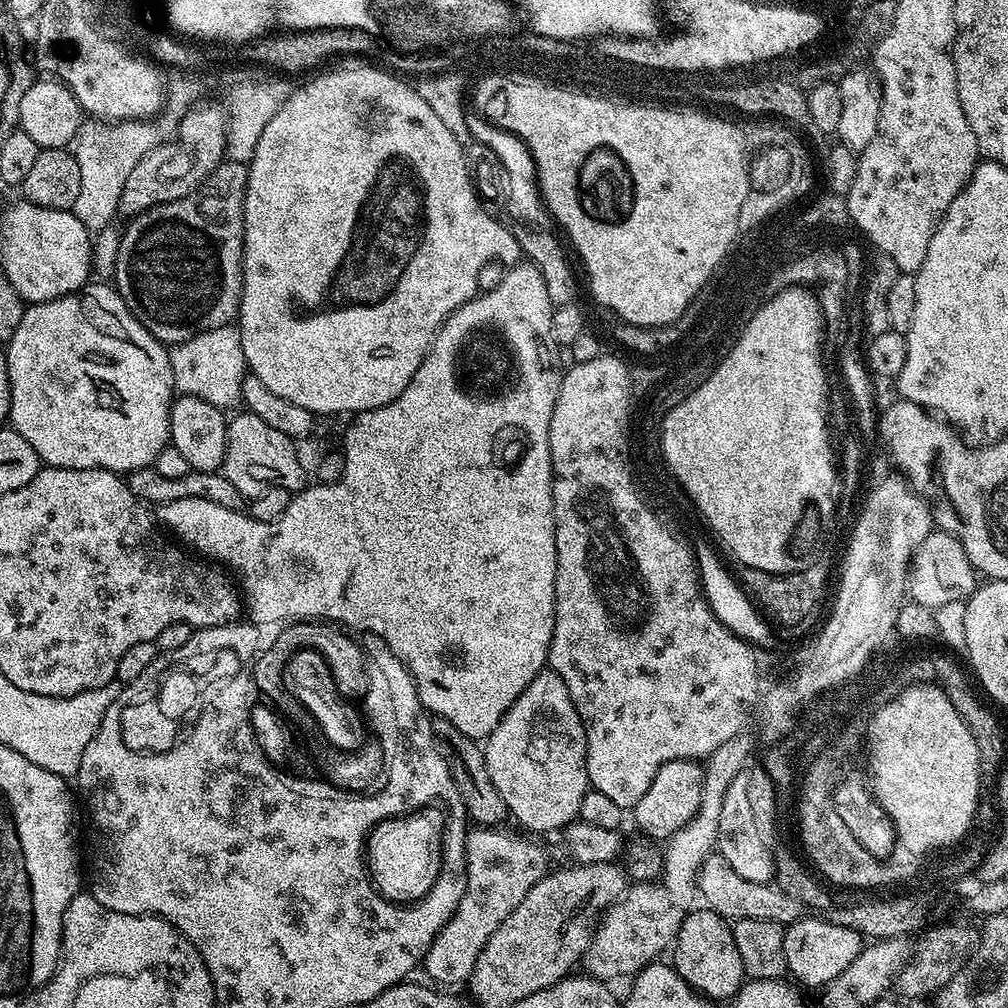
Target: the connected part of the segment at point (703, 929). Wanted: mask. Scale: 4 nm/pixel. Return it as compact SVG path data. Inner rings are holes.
M707 906L689 911L680 923L674 947L670 952L670 960L676 973L695 992L717 1002L732 999L746 980L742 957L738 954L738 946L734 946L732 924L716 912L711 912Z

